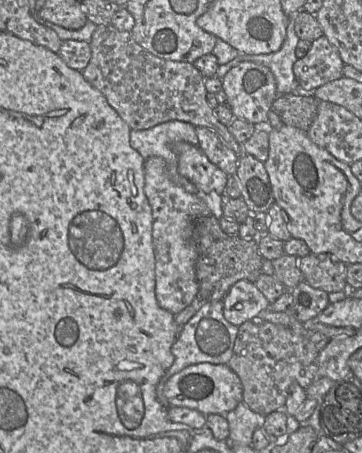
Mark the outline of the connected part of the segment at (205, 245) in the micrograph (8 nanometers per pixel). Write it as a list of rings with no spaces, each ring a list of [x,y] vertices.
[[[213,214],[195,221],[194,241],[198,252],[196,277],[199,285],[197,299],[200,302],[223,300],[235,283],[240,280],[255,283],[262,274],[263,257],[258,251],[257,239],[226,234]]]

